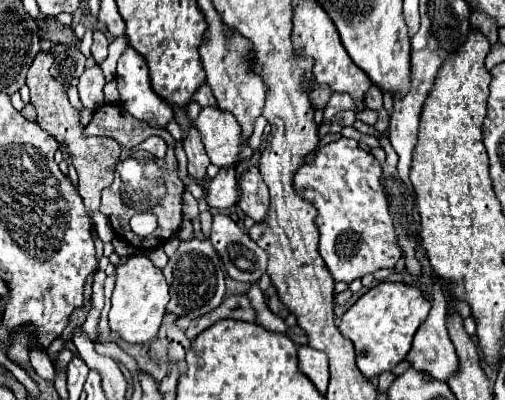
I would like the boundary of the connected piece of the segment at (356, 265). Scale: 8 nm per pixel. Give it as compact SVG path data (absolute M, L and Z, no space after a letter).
M339 138L321 146L317 150L315 162L301 166L301 170L295 174L295 188L317 208L317 228L321 236L319 254L335 280L351 284L365 274L373 274L381 268L393 268L397 264L397 260L401 258L401 250L395 242L387 198L381 188L381 164L373 154L359 148L357 140Z

